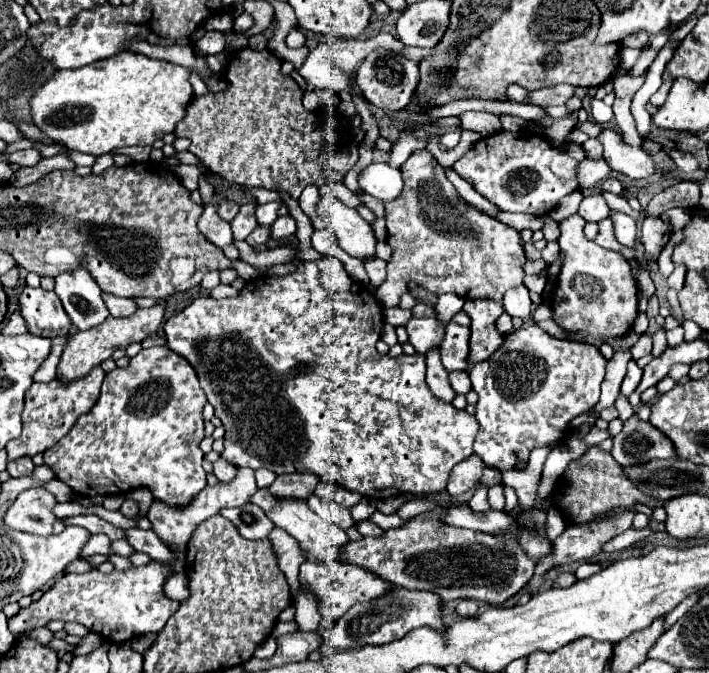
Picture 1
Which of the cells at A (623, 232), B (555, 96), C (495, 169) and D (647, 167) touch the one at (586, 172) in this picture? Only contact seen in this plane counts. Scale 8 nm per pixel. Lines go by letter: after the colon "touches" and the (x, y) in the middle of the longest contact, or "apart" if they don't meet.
A: apart
B: apart
C: touches (576, 176)
D: touches (606, 163)

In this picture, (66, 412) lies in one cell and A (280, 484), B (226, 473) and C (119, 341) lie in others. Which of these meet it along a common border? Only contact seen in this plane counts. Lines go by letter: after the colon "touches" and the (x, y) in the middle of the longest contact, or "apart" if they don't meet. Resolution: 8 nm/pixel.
A: apart
B: apart
C: touches (78, 378)

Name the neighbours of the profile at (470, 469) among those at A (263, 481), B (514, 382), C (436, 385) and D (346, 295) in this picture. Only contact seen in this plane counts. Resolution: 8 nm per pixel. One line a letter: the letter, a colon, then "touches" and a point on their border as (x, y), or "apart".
A: apart
B: touches (480, 459)
C: apart
D: touches (454, 467)

